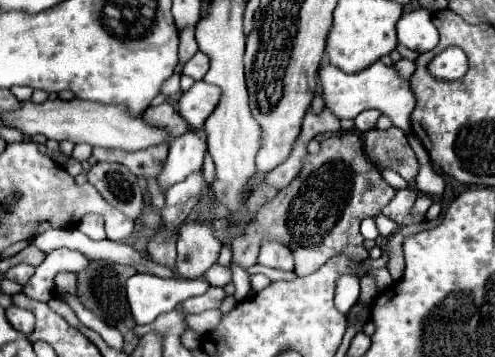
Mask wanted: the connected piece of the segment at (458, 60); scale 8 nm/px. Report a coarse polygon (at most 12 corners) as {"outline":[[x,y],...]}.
{"outline":[[461,48],[437,54],[429,74],[439,80],[461,80],[467,56]]}

